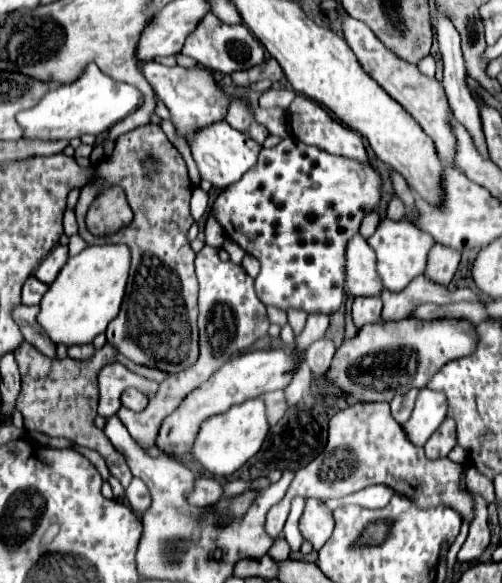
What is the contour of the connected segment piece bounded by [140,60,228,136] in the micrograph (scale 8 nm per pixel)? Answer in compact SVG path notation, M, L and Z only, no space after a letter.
M154 60L144 62L140 66L140 70L142 70L144 78L150 82L158 100L162 100L166 104L166 108L170 110L172 122L182 136L196 130L196 126L206 126L216 120L224 120L228 106L224 106L224 102L220 102L220 98L216 98L216 90L212 90L212 86L218 86L218 84L208 70L182 68L182 66L168 68L168 66L162 66Z

